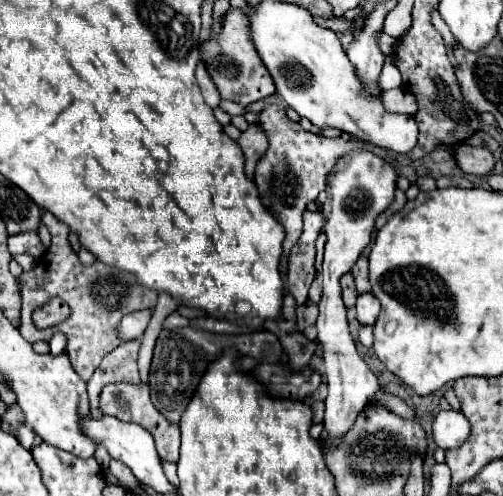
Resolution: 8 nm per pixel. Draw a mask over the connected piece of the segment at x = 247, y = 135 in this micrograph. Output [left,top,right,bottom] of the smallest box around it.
[237,123,267,179]

